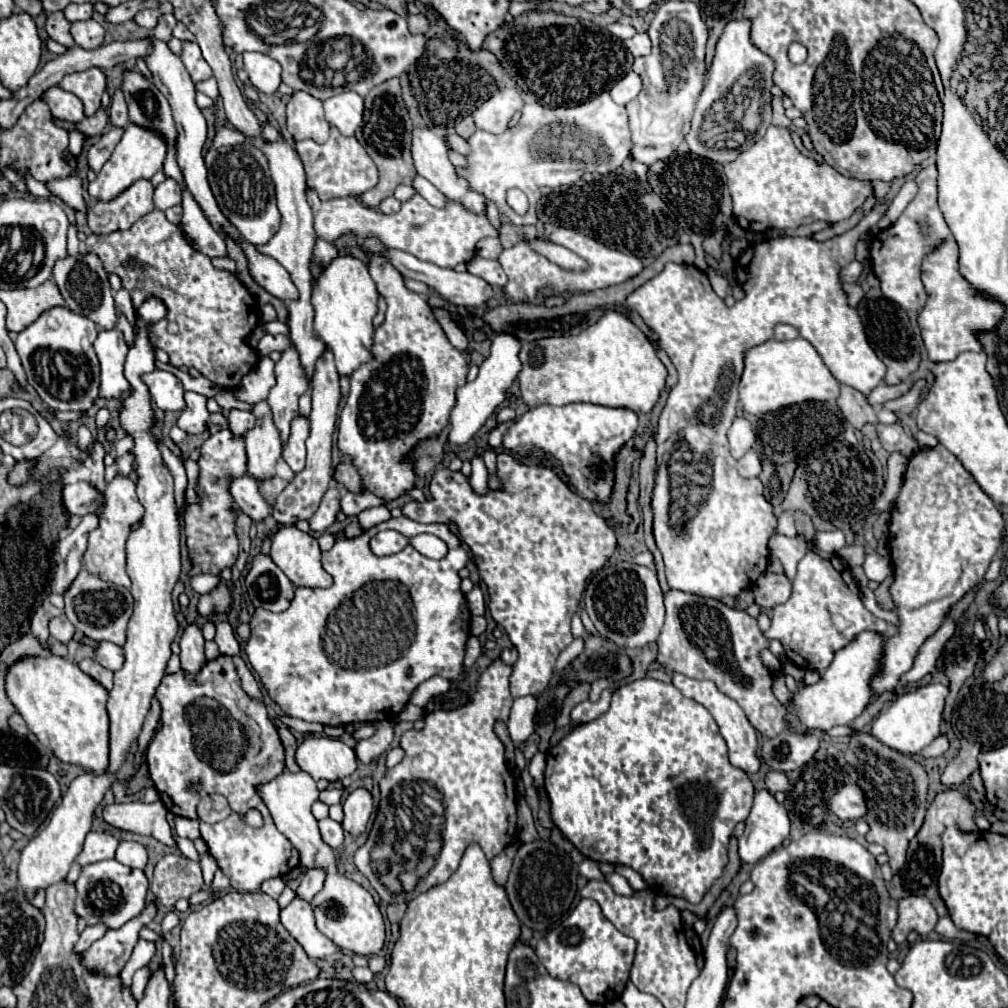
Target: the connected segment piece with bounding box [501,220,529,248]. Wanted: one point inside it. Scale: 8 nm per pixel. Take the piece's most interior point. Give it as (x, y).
(510, 236)

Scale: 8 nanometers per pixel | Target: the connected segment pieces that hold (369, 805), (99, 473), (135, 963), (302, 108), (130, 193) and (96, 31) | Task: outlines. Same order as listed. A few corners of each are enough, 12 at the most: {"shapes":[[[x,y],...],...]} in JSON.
{"shapes":[[[365,788],[343,804],[343,830],[359,836],[373,810]],[[93,444],[85,466],[91,472],[89,484],[103,496],[103,446]],[[139,940],[127,962],[121,984],[131,986],[133,974],[147,966],[155,944]],[[295,92],[287,104],[293,140],[329,138],[323,102]],[[137,180],[115,200],[89,206],[93,234],[127,230],[153,208]],[[97,20],[73,22],[77,46],[93,50],[103,44],[105,28]]]}

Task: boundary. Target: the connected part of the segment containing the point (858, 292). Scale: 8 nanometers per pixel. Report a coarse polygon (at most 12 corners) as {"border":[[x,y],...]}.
{"border":[[845,284],[849,306],[857,306],[863,298],[863,288],[859,284]]}

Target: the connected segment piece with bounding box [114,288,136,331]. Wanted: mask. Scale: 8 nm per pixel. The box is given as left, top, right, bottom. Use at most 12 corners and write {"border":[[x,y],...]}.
{"border":[[125,288],[115,292],[118,312],[127,318],[136,331],[134,308]]}

